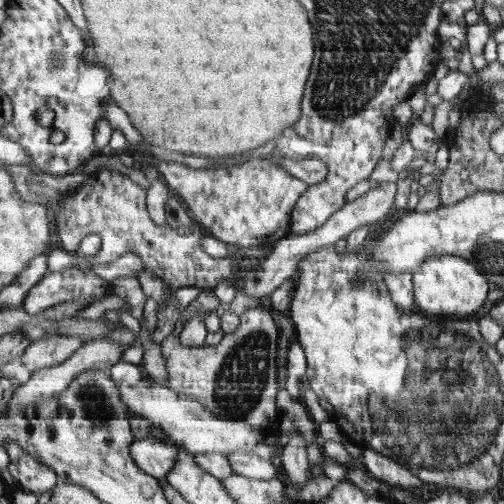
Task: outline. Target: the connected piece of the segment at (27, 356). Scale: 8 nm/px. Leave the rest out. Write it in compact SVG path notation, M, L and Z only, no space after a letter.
M44 335L41 340L33 341L25 349L21 361L33 374L37 370L63 364L85 344L85 340L75 336Z

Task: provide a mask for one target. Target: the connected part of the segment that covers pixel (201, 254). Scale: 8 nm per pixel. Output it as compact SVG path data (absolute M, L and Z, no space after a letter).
M117 170L111 172L96 172L87 175L86 179L75 188L74 191L64 194L64 200L60 208L55 208L58 237L62 240L62 248L67 252L76 252L87 234L97 234L100 237L100 248L93 257L86 257L88 263L107 264L129 253L135 253L143 258L145 271L153 273L161 281L165 281L173 291L185 287L198 287L200 290L215 290L221 282L235 276L235 266L229 256L226 258L213 258L209 256L201 240L210 235L209 230L199 222L173 228L169 223L157 224L149 212L147 212L147 192L151 184L145 184L141 188L129 178Z

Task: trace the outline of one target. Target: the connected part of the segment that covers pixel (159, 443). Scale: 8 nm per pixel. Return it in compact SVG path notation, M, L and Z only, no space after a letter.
M151 437L131 445L136 464L155 478L167 478L178 463L179 453L179 447L166 439Z

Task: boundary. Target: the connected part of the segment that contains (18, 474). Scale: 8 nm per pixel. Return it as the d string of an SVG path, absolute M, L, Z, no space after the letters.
M23 453L17 461L11 461L8 470L19 489L37 496L52 492L60 483L58 473L30 453Z

